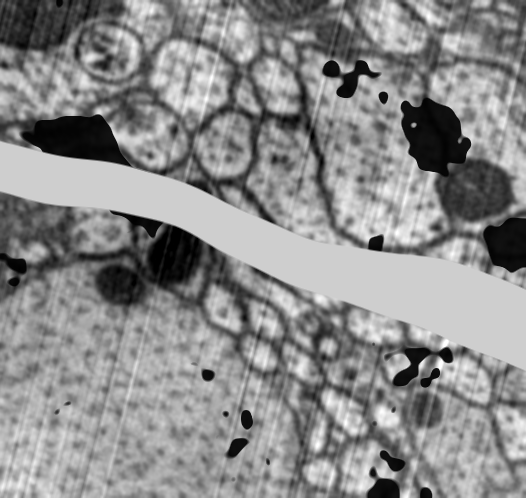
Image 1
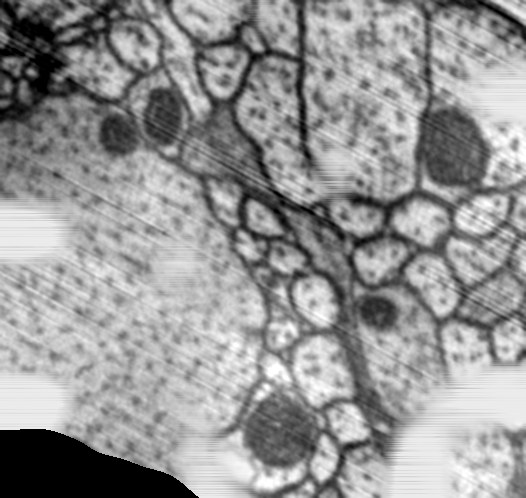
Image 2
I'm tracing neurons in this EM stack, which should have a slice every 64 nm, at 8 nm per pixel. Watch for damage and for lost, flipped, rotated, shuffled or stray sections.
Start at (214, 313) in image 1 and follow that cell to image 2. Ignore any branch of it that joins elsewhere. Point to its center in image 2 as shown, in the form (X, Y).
(228, 197)

